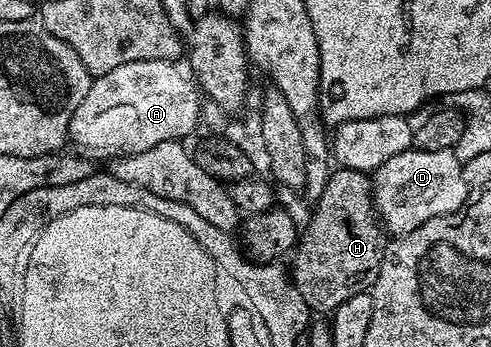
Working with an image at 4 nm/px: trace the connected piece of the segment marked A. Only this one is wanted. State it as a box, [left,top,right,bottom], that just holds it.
[69,59,202,157]

